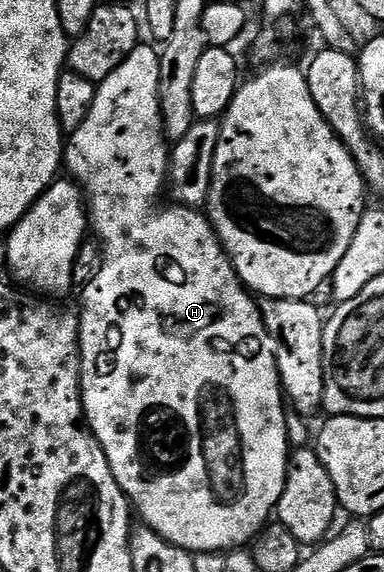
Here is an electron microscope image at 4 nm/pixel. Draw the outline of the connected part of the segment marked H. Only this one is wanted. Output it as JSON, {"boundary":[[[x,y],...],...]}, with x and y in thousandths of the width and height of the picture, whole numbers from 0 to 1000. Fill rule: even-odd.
{"boundary":[[[357,75],[354,86],[339,93],[318,108],[318,115],[307,115],[307,122],[297,122],[297,129],[286,129],[273,140],[258,142],[250,156],[250,170],[234,185],[234,196],[224,199],[224,206],[214,213],[214,220],[203,220],[203,227],[193,227],[174,240],[172,257],[167,260],[164,292],[172,295],[174,306],[208,323],[208,332],[219,339],[219,355],[229,365],[229,390],[234,393],[237,411],[255,421],[258,432],[266,435],[260,449],[260,469],[245,479],[245,486],[229,497],[216,498],[214,510],[219,519],[208,524],[208,538],[203,537],[203,558],[208,563],[208,703],[219,712],[219,731],[224,747],[240,762],[266,780],[266,787],[276,794],[276,808],[286,815],[286,822],[297,829],[297,836],[307,843],[307,850],[320,857],[323,865],[333,869],[341,886],[349,890],[352,900],[370,907],[372,921],[398,923],[432,948],[443,948],[453,955],[464,955],[474,962],[503,969],[518,965],[573,965],[570,969],[591,969],[607,962],[633,960],[638,955],[654,953],[667,939],[688,928],[693,918],[711,907],[719,879],[734,871],[734,857],[745,850],[745,829],[750,827],[750,799],[755,795],[755,778],[745,766],[745,745],[753,729],[740,727],[740,713],[745,720],[745,699],[734,691],[729,677],[729,656],[719,645],[719,617],[714,614],[714,598],[698,589],[698,580],[688,575],[688,559],[677,552],[674,530],[651,516],[643,503],[625,493],[625,484],[615,481],[604,458],[583,441],[573,418],[563,414],[560,402],[552,400],[552,386],[542,383],[529,369],[484,364],[477,360],[445,360],[448,364],[417,364],[417,336],[430,334],[438,302],[443,299],[443,252],[427,236],[427,215],[417,205],[417,94],[414,89],[393,75]]]}

